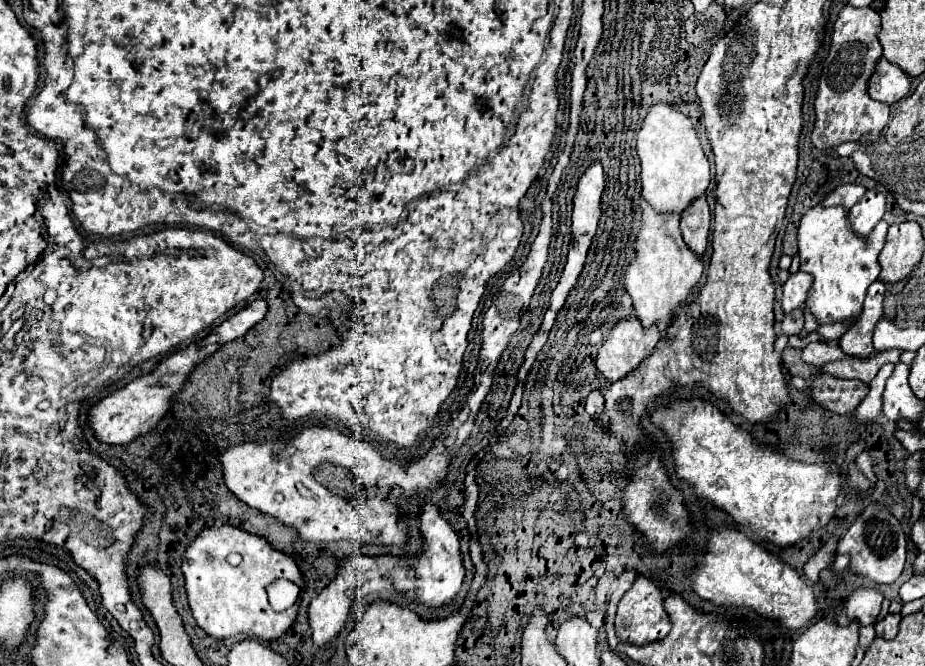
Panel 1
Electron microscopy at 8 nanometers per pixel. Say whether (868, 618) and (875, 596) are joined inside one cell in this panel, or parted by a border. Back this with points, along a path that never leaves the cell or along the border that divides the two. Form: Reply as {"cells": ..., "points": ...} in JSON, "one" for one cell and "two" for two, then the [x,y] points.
{"cells":"one","points":[[864,617]]}

